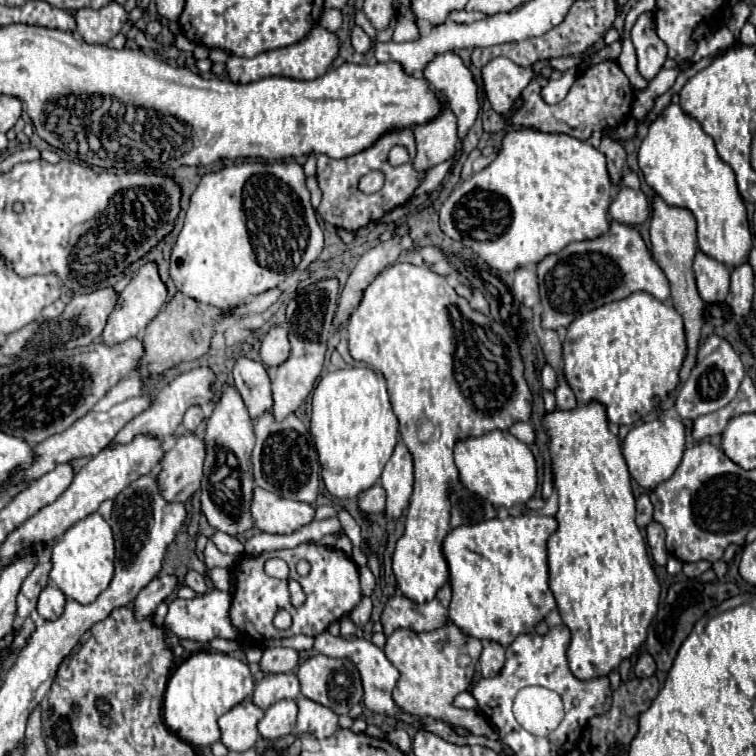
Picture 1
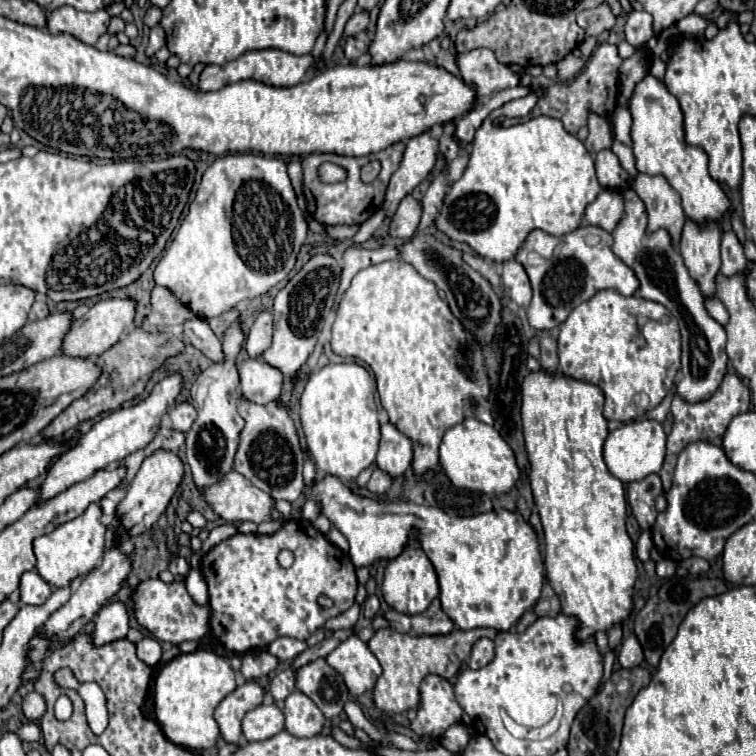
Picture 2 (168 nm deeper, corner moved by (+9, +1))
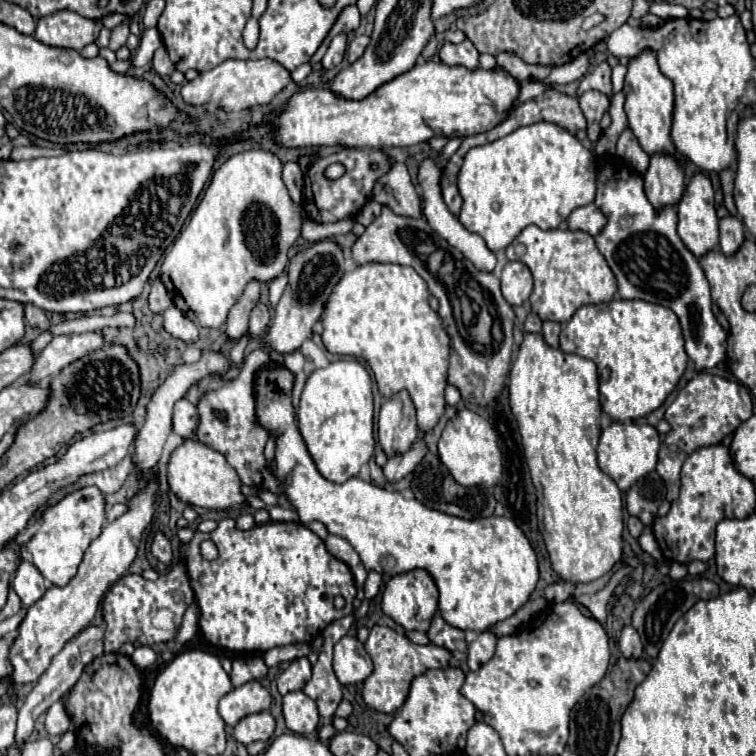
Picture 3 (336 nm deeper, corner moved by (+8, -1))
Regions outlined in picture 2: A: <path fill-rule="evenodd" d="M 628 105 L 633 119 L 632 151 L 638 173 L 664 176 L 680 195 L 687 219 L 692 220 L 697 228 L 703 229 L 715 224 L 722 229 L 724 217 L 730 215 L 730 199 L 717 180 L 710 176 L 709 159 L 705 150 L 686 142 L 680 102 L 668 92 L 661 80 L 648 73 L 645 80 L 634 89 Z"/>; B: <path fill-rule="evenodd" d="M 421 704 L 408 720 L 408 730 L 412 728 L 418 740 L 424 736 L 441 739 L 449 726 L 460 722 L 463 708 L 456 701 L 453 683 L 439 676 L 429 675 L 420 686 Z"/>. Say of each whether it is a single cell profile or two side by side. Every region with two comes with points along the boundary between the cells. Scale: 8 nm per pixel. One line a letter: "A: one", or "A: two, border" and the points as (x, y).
A: one
B: one

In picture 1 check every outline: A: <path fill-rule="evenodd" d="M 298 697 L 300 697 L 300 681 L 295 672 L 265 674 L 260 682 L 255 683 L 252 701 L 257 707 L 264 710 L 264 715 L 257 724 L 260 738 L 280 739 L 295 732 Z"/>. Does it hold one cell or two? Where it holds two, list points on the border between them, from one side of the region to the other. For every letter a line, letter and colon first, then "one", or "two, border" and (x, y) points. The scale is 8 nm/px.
A: two, border (295, 700), (282, 698), (264, 710)

